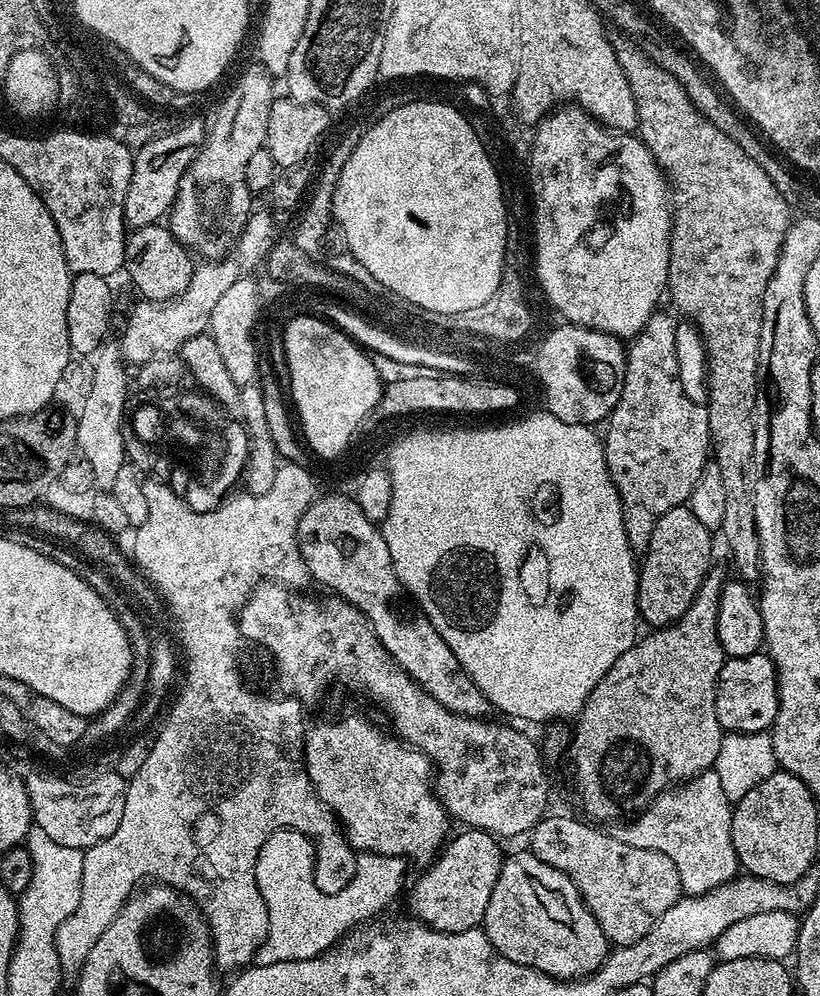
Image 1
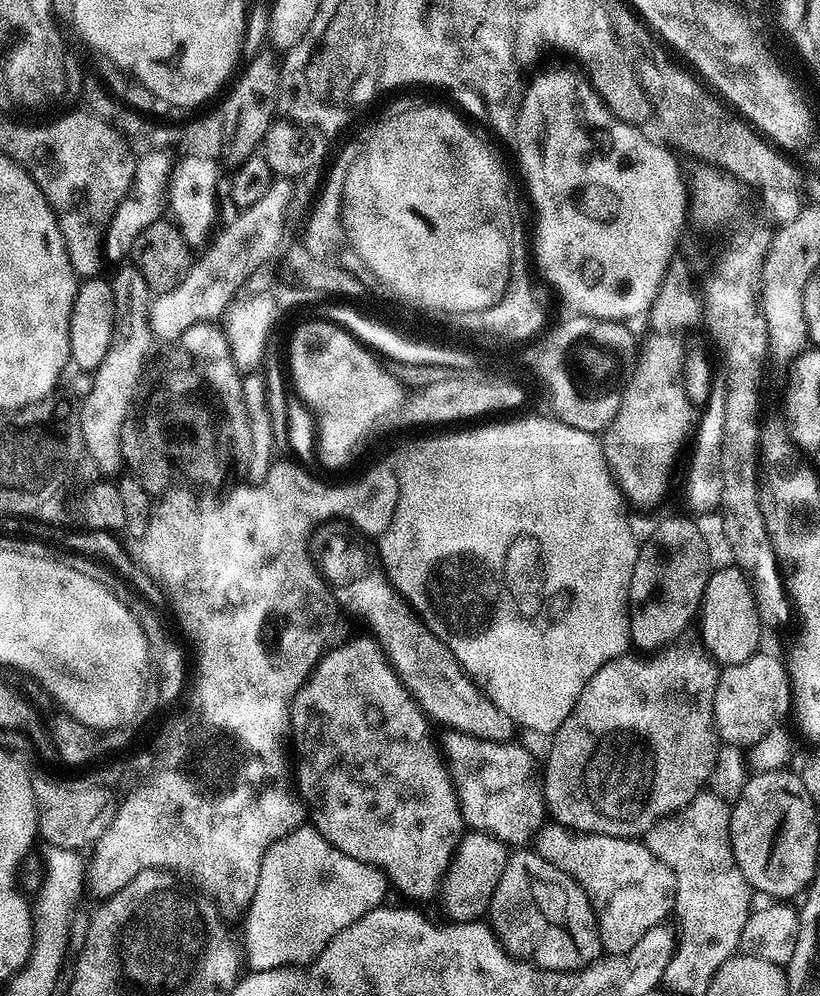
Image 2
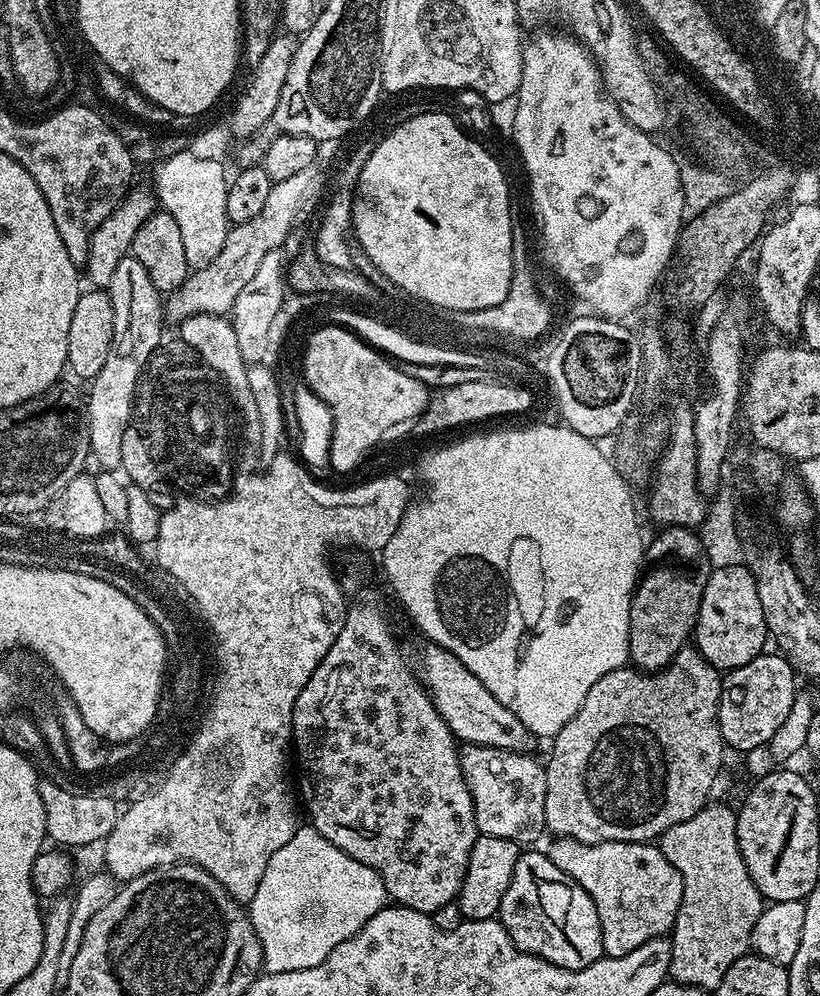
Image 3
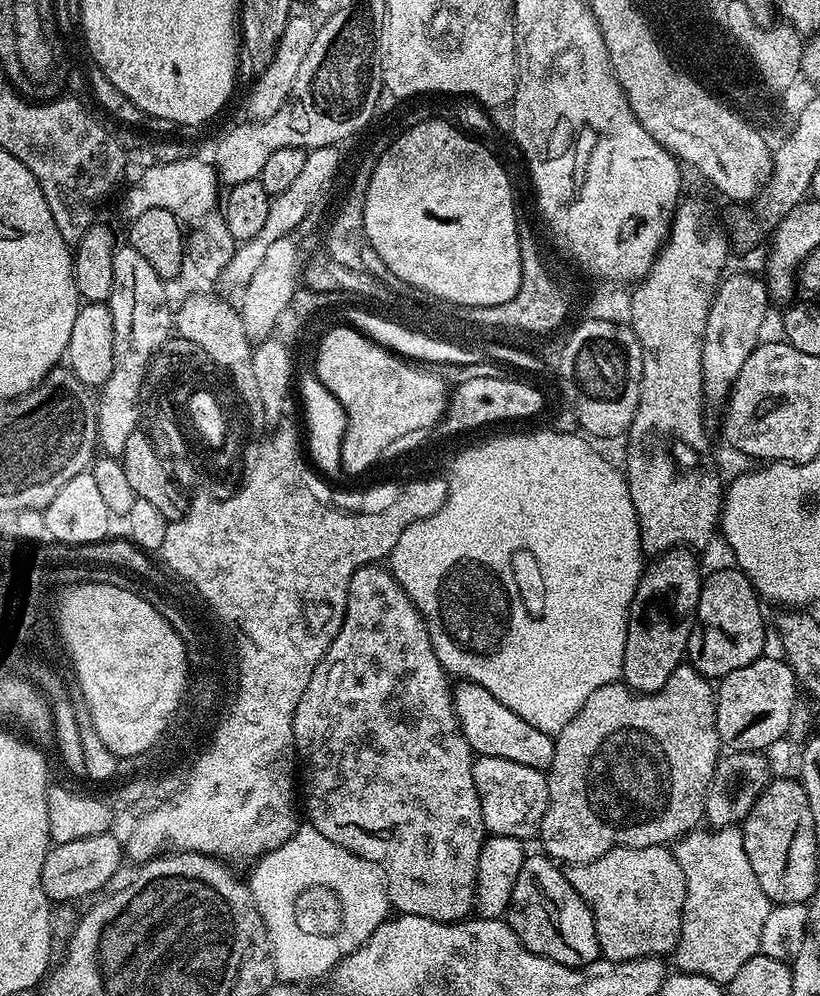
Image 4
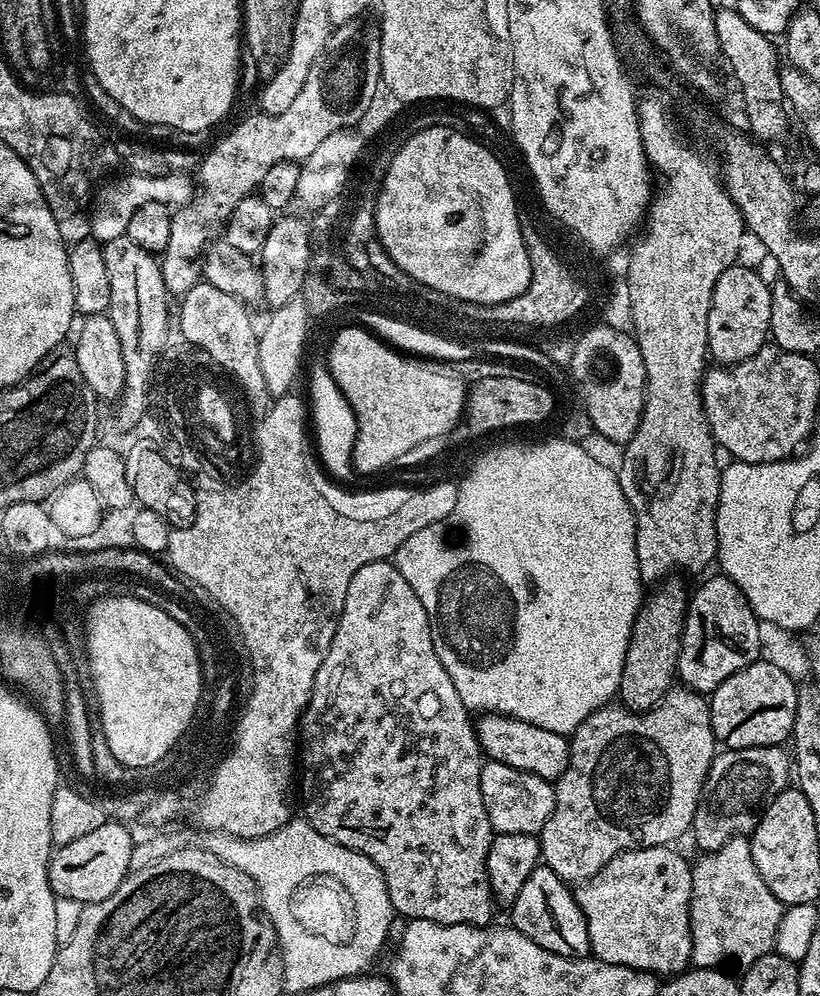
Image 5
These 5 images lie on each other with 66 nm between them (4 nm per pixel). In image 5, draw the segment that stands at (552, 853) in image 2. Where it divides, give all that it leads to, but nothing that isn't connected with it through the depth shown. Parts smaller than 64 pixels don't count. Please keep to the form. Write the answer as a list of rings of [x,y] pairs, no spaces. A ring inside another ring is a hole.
[[[672,846],[630,848],[620,852],[594,878],[575,889],[574,895],[590,934],[591,955],[597,960],[651,972],[657,978],[671,978],[692,964],[690,902],[692,901],[692,864],[684,861]]]

